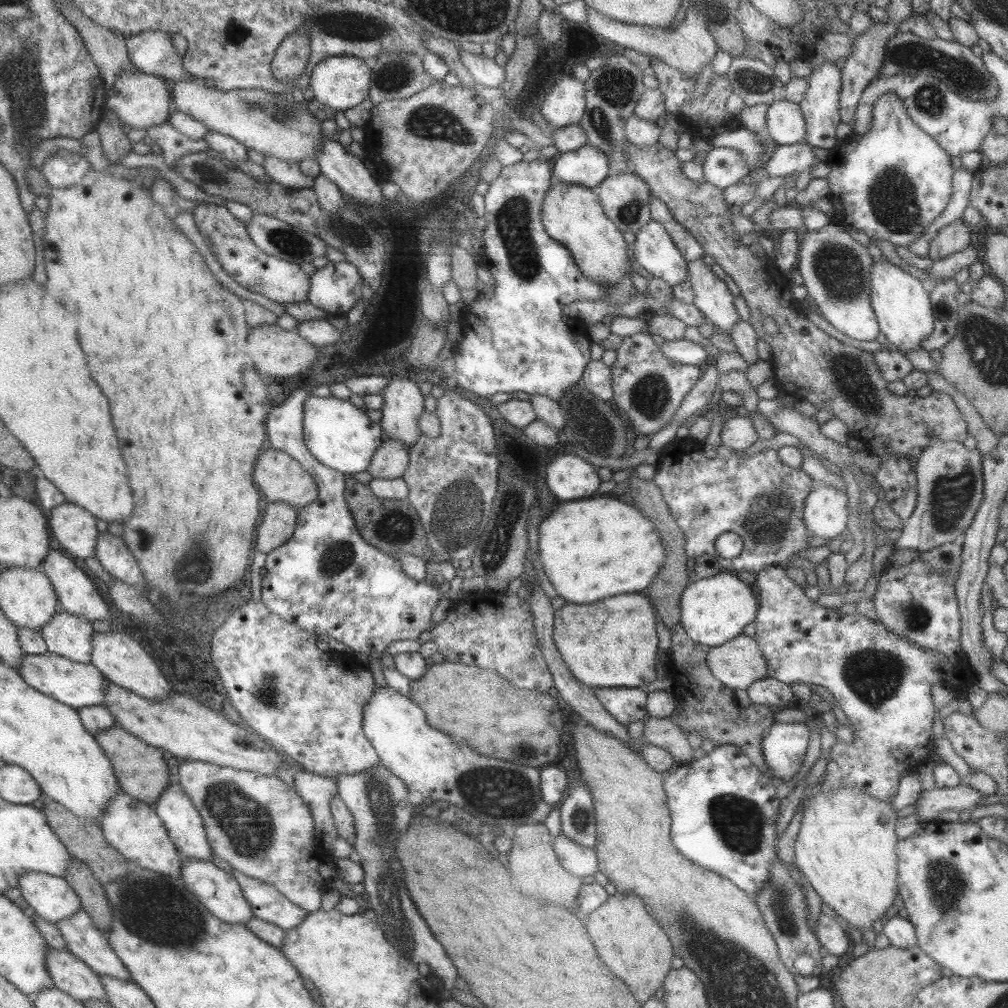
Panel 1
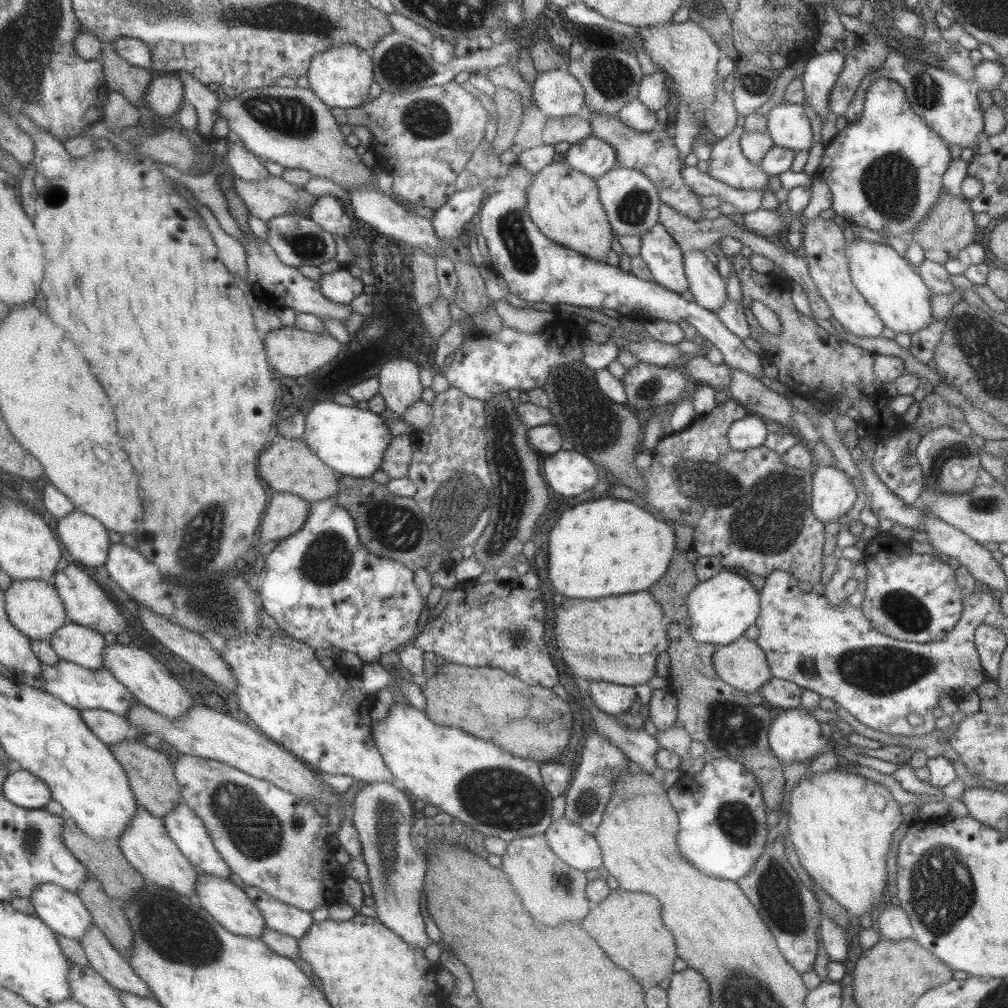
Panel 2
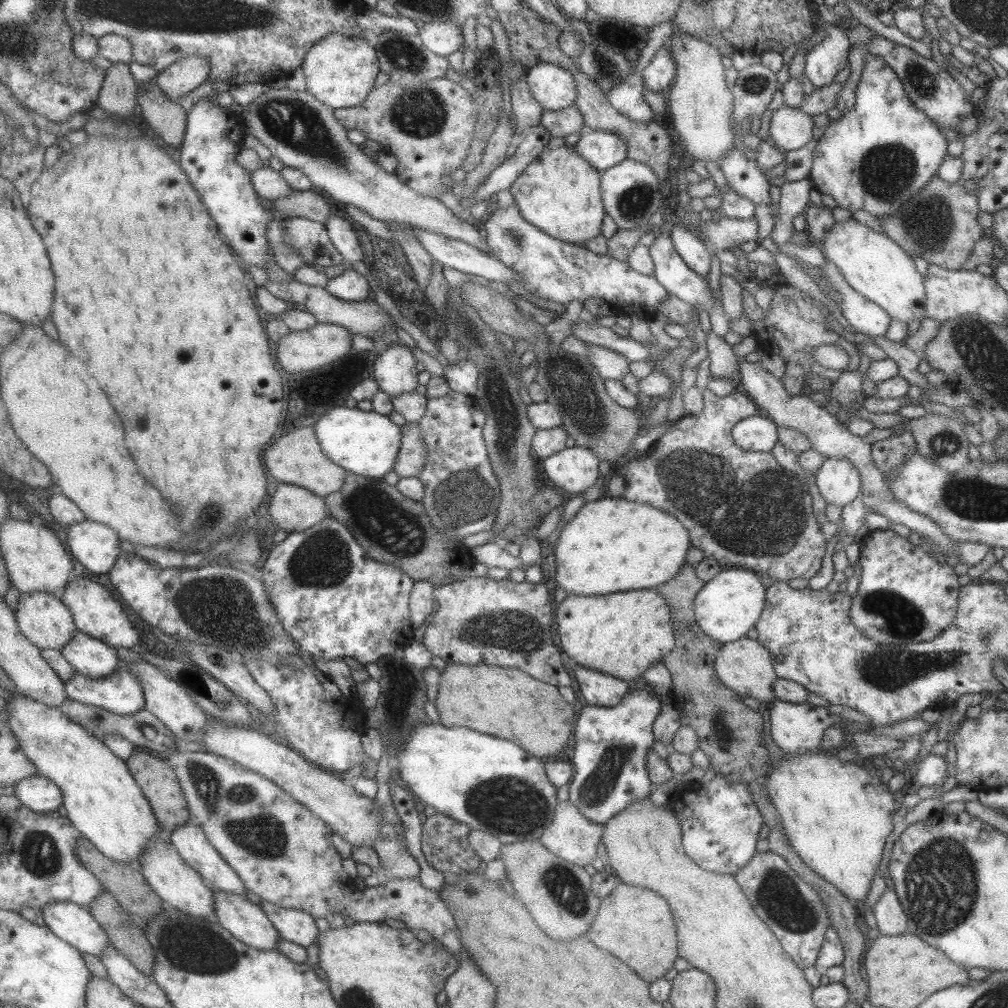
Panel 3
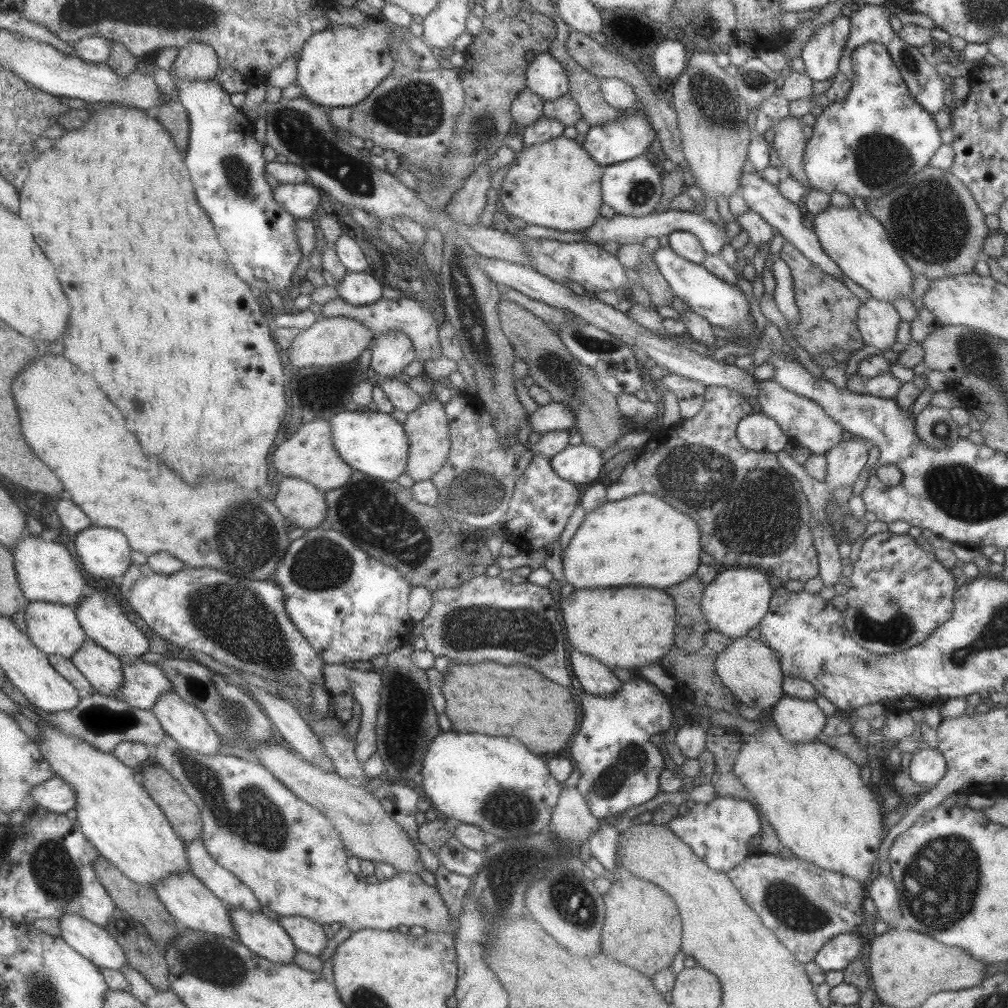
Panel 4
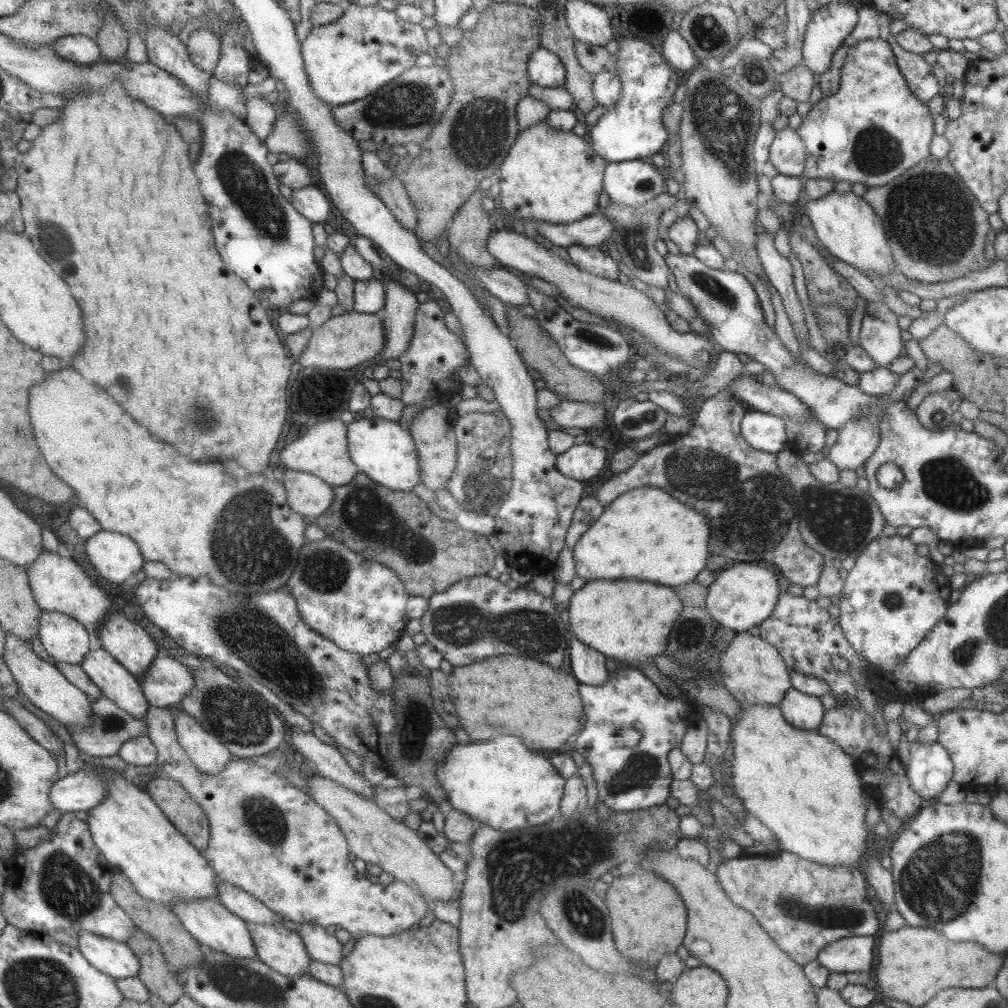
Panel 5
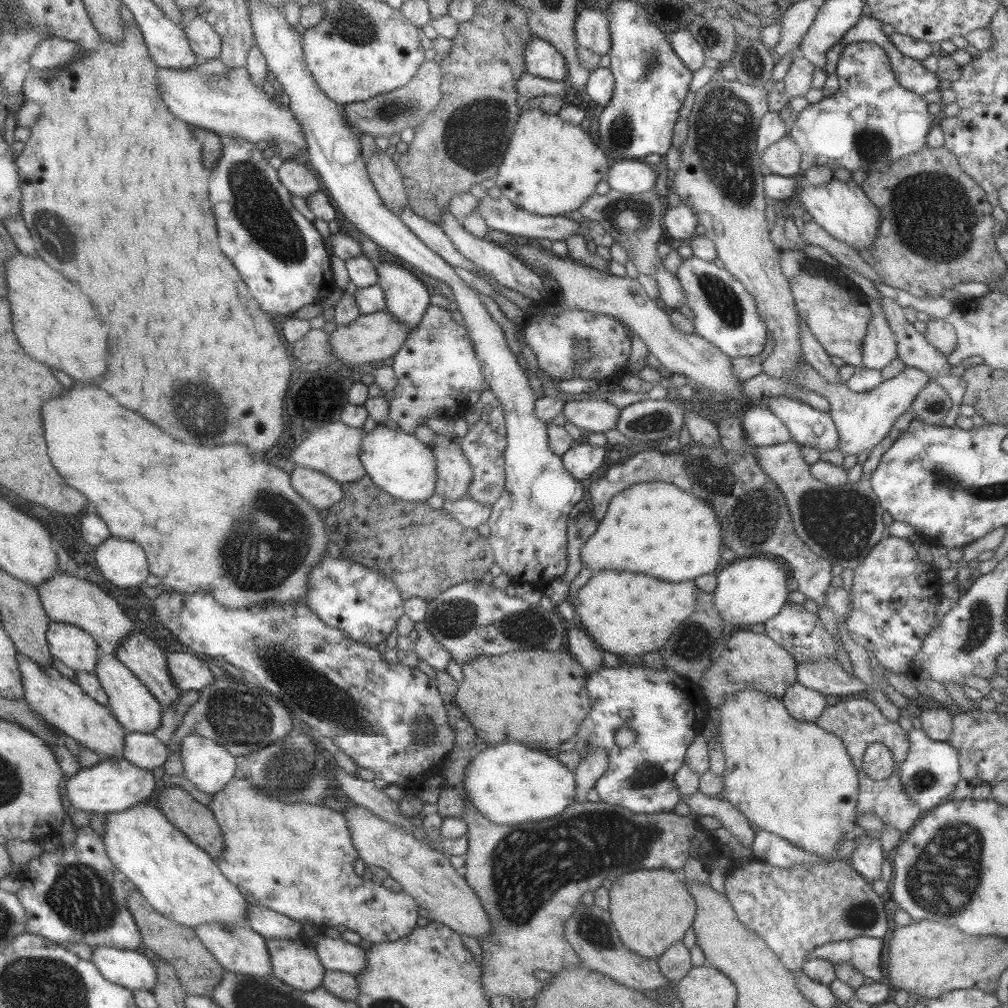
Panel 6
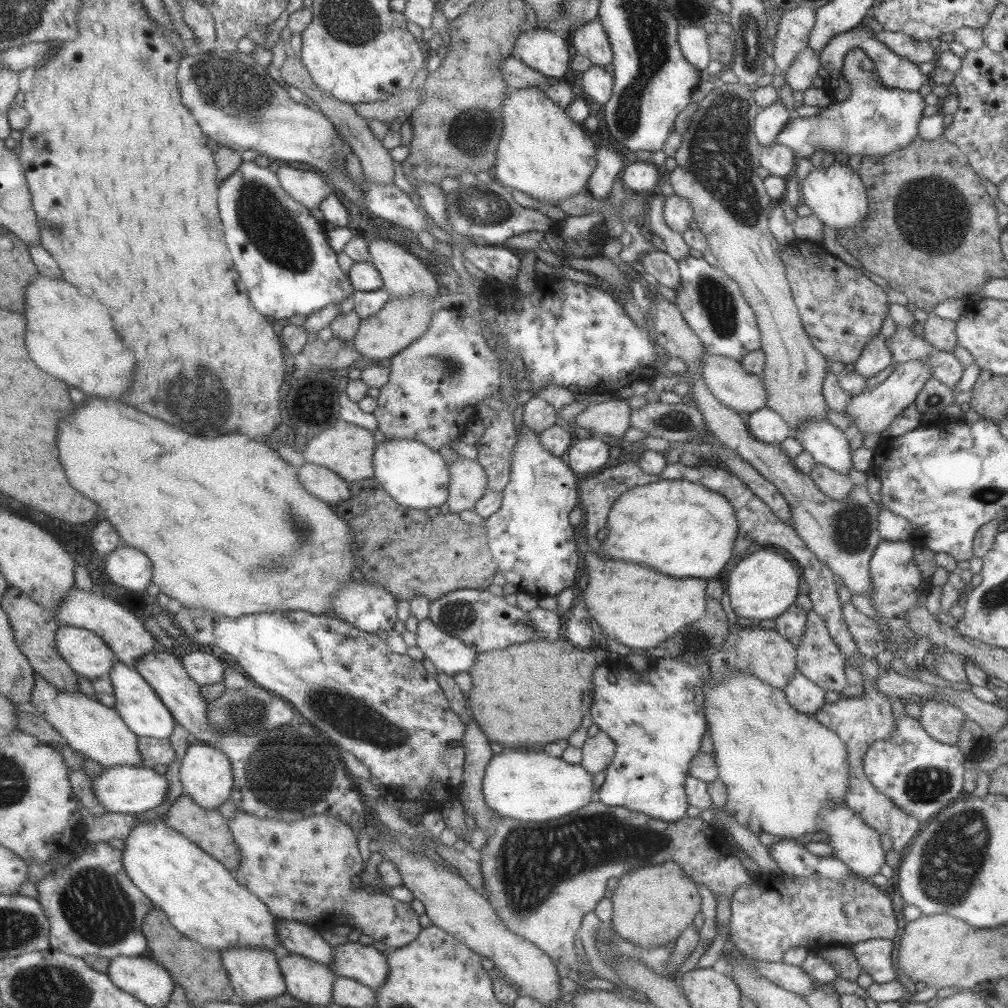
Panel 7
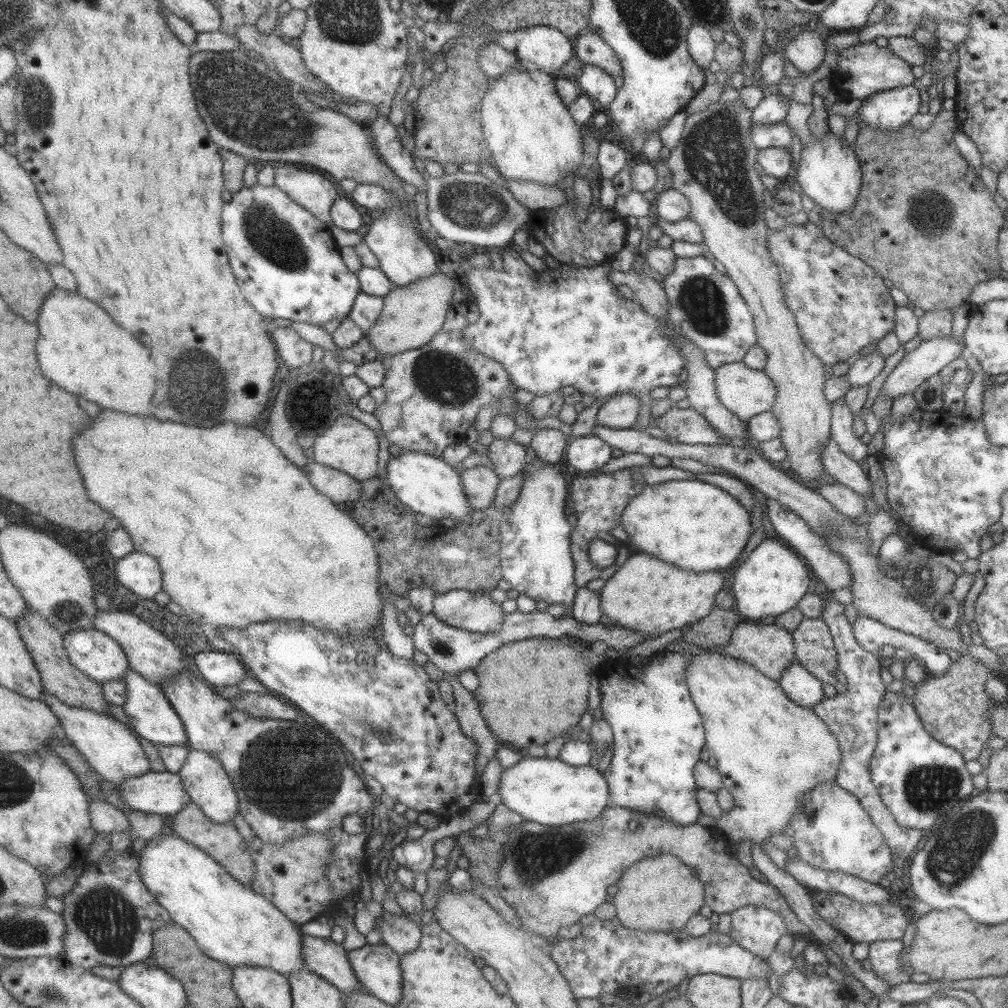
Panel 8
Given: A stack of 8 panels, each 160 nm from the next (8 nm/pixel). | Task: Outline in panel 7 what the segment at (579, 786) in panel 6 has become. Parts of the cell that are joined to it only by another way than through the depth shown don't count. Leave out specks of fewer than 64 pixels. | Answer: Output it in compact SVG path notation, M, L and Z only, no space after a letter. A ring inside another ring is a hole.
M600 730L592 737L587 738L582 747L580 765L591 775L605 770L612 761L615 744Z

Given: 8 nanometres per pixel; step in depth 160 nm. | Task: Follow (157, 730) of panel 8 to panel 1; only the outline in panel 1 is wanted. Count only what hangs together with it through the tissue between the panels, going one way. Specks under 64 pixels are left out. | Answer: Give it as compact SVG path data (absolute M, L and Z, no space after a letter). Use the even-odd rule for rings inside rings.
M62 610L53 614L43 624L39 634L46 644L46 650L68 658L73 662L90 662L92 624L89 621Z

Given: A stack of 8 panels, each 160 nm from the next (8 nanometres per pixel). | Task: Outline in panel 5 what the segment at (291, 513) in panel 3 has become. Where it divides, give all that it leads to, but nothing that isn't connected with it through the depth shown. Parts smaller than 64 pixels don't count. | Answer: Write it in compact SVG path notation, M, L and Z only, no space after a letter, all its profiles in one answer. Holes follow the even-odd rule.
M283 470L282 483L289 508L305 518L323 514L323 510L331 502L332 486L305 472Z

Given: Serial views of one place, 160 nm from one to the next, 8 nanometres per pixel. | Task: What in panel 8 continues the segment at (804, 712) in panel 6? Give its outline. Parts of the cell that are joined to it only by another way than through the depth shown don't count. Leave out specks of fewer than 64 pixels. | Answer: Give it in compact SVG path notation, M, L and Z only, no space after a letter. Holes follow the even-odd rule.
M797 662L787 667L777 682L787 698L803 708L813 708L824 697L824 685Z

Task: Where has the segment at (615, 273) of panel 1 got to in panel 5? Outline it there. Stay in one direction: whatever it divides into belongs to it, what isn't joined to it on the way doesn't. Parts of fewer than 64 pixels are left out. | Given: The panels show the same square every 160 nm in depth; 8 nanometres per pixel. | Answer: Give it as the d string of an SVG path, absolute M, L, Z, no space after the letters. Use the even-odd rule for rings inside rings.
M539 122L517 134L517 139L510 146L506 159L501 161L497 171L498 202L509 215L518 218L551 224L577 222L580 218L585 218L597 211L605 166L606 161L597 156L591 149L591 144L586 143L581 136L575 136L571 131L553 130L549 128L547 122Z

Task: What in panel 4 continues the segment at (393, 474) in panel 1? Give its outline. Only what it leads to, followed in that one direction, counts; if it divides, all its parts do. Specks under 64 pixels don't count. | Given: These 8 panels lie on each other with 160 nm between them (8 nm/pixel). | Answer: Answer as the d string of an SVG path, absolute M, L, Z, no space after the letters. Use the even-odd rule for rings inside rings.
M428 397L418 404L417 409L404 414L401 424L408 438L408 455L405 473L413 481L427 480L435 474L436 470L444 463L446 454L450 449L450 436L448 435L448 422L440 404L435 397Z

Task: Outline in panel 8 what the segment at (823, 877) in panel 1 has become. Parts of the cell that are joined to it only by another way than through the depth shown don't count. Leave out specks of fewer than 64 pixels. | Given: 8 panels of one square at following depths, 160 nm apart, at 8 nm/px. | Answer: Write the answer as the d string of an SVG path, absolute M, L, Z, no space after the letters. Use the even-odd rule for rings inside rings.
M694 648L693 650L693 657L689 665L685 667L685 684L687 684L691 700L700 714L704 726L704 746L711 756L715 758L716 769L720 774L722 786L732 796L732 807L729 810L723 811L722 815L716 818L715 832L723 834L728 842L738 843L749 840L752 844L760 844L765 838L769 838L773 834L779 834L786 828L795 809L800 806L801 797L814 788L814 785L834 782L841 760L841 752L839 752L837 740L833 736L834 734L827 728L827 725L814 713L813 708L803 708L791 702L787 695L781 691L777 681L766 678L742 660L721 655L720 653L711 653L709 649L701 650Z

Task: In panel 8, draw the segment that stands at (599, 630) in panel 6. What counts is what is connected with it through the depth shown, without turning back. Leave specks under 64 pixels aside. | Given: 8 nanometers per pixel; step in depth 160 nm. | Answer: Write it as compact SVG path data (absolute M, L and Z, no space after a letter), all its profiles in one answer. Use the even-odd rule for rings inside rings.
M647 554L628 556L627 560L607 579L600 588L599 611L616 626L625 626L645 637L659 637L670 630L681 629L681 626L695 626L696 623L711 613L715 606L715 593L723 586L724 571L683 572L672 564L665 564Z

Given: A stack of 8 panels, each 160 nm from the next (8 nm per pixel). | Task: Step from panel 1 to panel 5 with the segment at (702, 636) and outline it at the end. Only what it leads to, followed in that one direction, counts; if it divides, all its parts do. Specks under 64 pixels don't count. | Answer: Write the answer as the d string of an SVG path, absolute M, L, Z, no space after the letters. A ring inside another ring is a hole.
M739 562L729 570L719 572L708 586L705 608L711 619L736 634L750 630L752 626L761 625L773 612L779 592L776 570L766 564L745 564Z

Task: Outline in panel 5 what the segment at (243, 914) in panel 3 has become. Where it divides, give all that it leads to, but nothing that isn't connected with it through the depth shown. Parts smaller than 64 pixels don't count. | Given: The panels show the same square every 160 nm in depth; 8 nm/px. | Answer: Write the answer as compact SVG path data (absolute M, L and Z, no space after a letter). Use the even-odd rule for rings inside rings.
M248 924L256 957L279 974L304 975L311 958L296 931L282 924Z

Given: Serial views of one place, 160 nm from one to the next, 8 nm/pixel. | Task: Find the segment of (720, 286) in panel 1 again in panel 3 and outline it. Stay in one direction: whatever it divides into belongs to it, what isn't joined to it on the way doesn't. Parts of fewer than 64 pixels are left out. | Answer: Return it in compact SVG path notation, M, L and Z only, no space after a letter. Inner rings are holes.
M683 225L669 227L668 233L671 237L675 252L683 260L683 263L697 277L706 278L711 265L708 248L691 231L685 229Z

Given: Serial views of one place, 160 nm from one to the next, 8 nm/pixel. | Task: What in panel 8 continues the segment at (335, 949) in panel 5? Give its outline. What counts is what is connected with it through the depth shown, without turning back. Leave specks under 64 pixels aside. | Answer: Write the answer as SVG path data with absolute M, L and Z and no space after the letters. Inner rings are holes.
M379 942L365 943L346 953L352 973L365 991L381 1002L395 1006L400 999L402 983L400 956Z

